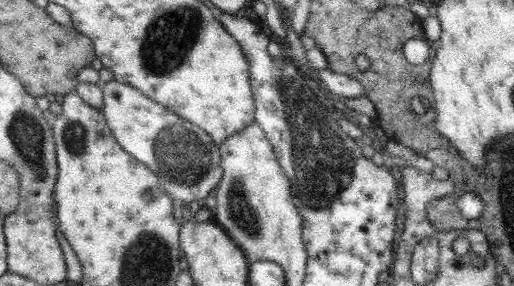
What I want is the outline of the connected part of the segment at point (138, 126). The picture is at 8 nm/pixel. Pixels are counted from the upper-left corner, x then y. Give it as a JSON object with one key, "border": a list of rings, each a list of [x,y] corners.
{"border":[[[112,80],[103,87],[103,95],[107,125],[115,134],[116,141],[122,145],[125,152],[147,164],[147,168],[151,168],[152,172],[160,177],[161,184],[173,199],[190,204],[190,202],[198,202],[200,198],[208,198],[208,194],[212,193],[212,190],[216,190],[214,188],[219,186],[224,174],[224,169],[220,164],[221,146],[216,145],[213,138],[203,128],[186,120],[179,113],[169,109],[167,105],[152,100],[151,97],[146,96],[130,84]]]}

